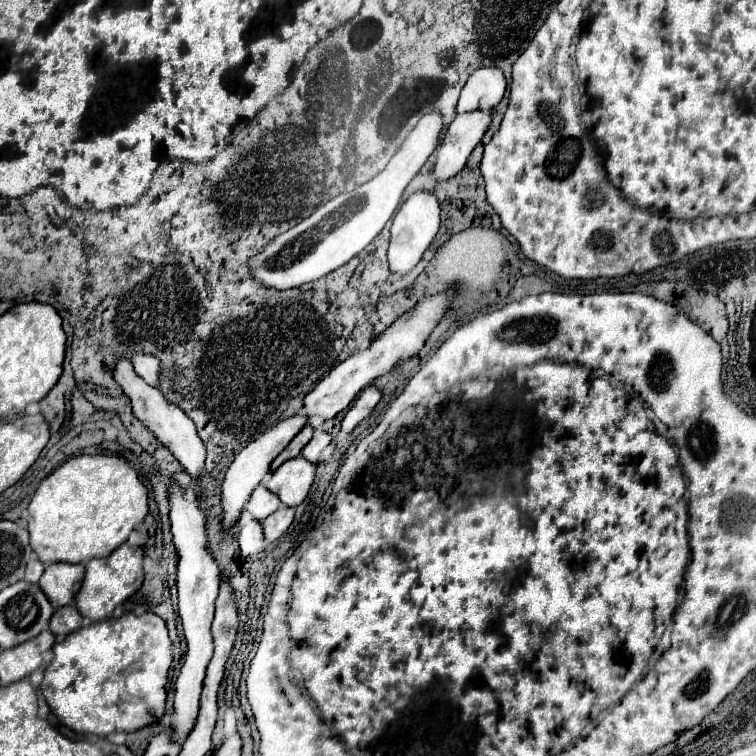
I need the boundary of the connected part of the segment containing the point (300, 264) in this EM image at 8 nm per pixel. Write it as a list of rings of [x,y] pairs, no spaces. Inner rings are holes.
[[[427,113],[417,123],[417,127],[407,135],[401,149],[393,155],[393,159],[381,173],[377,173],[371,181],[359,185],[357,189],[343,193],[327,201],[325,205],[317,207],[313,215],[303,219],[293,229],[275,237],[261,253],[257,253],[249,261],[253,277],[267,287],[291,289],[309,281],[317,281],[321,275],[327,275],[345,265],[347,261],[351,261],[381,233],[385,223],[393,217],[405,187],[419,173],[423,163],[437,147],[441,127],[443,127],[441,115]]]

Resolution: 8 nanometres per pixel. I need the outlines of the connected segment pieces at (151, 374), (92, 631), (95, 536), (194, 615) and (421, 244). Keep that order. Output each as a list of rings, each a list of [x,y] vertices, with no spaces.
[[[137,353],[135,357],[131,357],[131,363],[135,367],[135,373],[139,377],[143,377],[149,385],[153,387],[159,387],[161,385],[161,363],[157,357],[151,357],[151,355],[143,355],[143,353]]]
[[[147,611],[143,615],[123,615],[119,619],[103,619],[81,627],[65,637],[65,641],[53,647],[53,661],[45,669],[45,679],[41,683],[41,693],[45,695],[51,713],[59,719],[61,725],[69,727],[75,733],[93,733],[107,737],[113,731],[137,731],[145,725],[159,721],[165,713],[165,683],[167,673],[173,663],[171,639],[167,635],[165,621]]]
[[[77,455],[65,461],[49,477],[43,479],[27,511],[31,549],[37,553],[43,565],[87,563],[95,557],[111,555],[121,543],[127,541],[135,525],[139,525],[145,519],[149,511],[147,487],[139,479],[139,473],[119,455]]]
[[[171,485],[169,489],[169,505],[171,505],[171,531],[173,543],[179,553],[177,565],[177,589],[179,589],[179,615],[183,621],[183,633],[187,639],[187,653],[185,663],[179,671],[175,683],[175,713],[171,723],[171,739],[183,743],[183,739],[191,733],[195,719],[199,715],[199,697],[203,689],[203,679],[207,665],[213,657],[213,635],[211,623],[215,613],[215,599],[219,593],[219,569],[207,549],[207,535],[205,535],[205,515],[199,511],[193,497],[185,497],[179,485]]]
[[[417,191],[413,193],[397,211],[391,225],[391,245],[389,245],[389,269],[395,275],[407,275],[421,261],[423,253],[431,245],[439,231],[439,201],[433,193]]]

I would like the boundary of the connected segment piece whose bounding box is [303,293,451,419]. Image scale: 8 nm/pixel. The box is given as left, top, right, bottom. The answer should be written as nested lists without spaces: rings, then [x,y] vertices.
[[[439,293],[439,295],[425,297],[423,301],[419,301],[419,305],[415,309],[411,309],[409,313],[399,317],[391,327],[387,327],[383,331],[383,335],[373,339],[365,351],[353,353],[343,363],[339,363],[323,381],[319,381],[319,385],[311,393],[307,393],[307,397],[303,401],[305,403],[305,407],[303,407],[305,415],[307,417],[333,419],[337,413],[341,413],[359,395],[361,389],[371,385],[379,375],[391,371],[401,359],[409,359],[409,357],[417,355],[419,349],[423,347],[425,339],[429,337],[429,333],[435,329],[439,319],[445,315],[449,301],[451,301],[451,293]]]

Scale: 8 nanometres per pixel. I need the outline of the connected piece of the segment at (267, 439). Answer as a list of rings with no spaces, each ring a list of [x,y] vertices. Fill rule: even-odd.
[[[295,415],[295,417],[289,417],[289,419],[283,419],[279,421],[275,427],[267,429],[259,439],[251,441],[237,457],[235,461],[229,465],[227,473],[225,473],[225,479],[223,479],[223,485],[221,485],[221,507],[223,507],[223,517],[221,517],[221,531],[223,533],[229,533],[233,529],[233,525],[237,523],[239,515],[243,513],[245,509],[245,503],[249,501],[253,489],[263,481],[263,477],[269,473],[269,467],[273,463],[273,459],[291,443],[291,439],[303,429],[303,425],[307,423],[307,417],[303,415]]]

